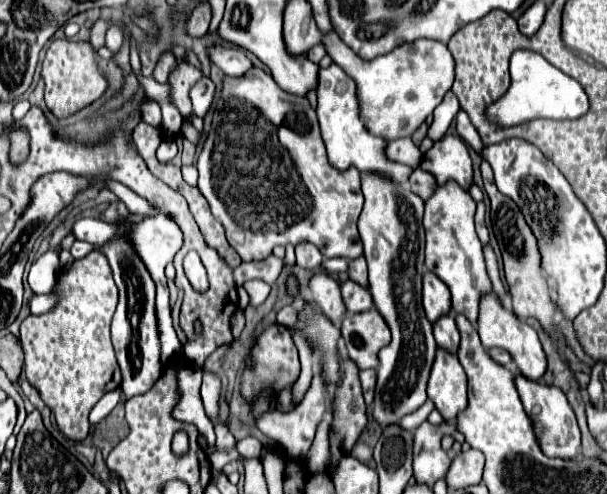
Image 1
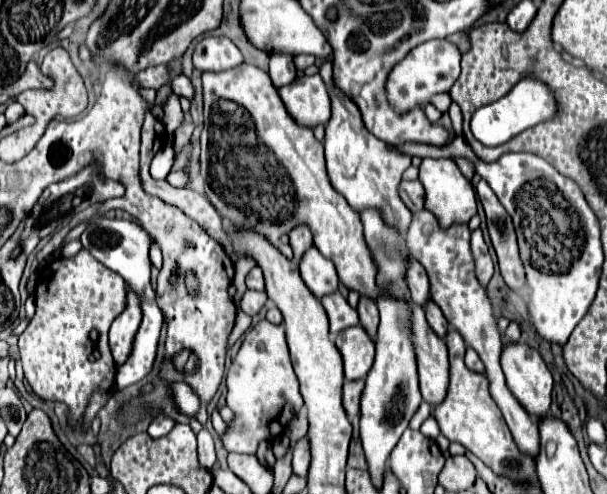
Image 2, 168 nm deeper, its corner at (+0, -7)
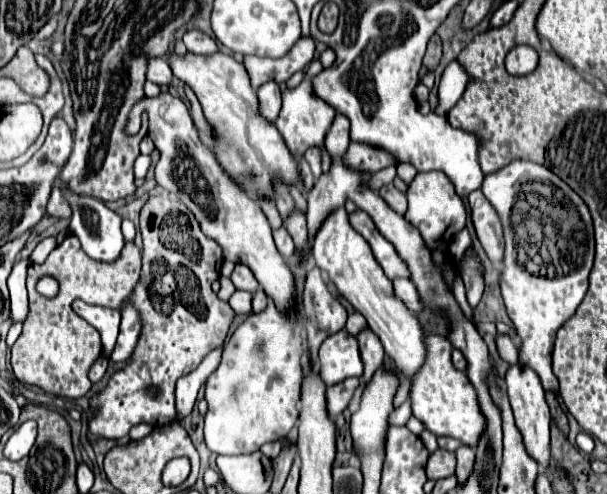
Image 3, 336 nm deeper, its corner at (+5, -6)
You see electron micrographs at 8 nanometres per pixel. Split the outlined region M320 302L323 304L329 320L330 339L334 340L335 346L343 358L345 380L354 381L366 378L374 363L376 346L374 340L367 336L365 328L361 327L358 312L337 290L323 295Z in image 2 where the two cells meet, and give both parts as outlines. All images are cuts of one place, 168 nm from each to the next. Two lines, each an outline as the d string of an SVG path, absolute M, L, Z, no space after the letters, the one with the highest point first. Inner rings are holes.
M339 291L323 295L320 302L327 313L331 340L336 339L339 332L360 324L358 312Z
M361 324L349 327L337 334L334 343L343 358L345 380L366 378L374 363L376 346L365 328Z

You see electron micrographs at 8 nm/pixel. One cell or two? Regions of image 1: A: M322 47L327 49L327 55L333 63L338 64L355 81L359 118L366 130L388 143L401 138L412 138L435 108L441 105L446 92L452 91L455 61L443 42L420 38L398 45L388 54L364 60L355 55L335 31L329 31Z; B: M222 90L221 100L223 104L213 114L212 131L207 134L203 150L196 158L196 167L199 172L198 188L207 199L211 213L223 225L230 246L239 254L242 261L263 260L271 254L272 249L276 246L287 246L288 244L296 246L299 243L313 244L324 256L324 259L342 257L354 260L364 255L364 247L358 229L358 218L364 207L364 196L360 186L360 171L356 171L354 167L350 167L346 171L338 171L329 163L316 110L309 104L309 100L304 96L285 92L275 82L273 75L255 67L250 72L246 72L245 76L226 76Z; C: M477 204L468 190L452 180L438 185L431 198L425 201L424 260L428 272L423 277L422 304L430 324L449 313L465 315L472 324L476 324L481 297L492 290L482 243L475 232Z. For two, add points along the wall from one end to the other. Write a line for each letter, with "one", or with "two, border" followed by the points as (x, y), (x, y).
A: one
B: one
C: two, border (428, 271), (430, 270), (447, 287), (450, 293), (451, 310), (453, 312)

